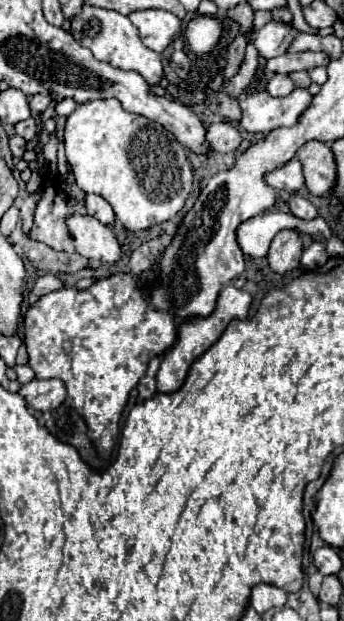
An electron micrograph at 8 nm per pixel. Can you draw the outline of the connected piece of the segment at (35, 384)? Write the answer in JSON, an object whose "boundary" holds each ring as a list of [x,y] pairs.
{"boundary":[[[59,378],[51,380],[31,380],[29,384],[23,384],[19,394],[27,400],[27,404],[35,410],[55,410],[61,406],[67,398],[67,388]]]}

